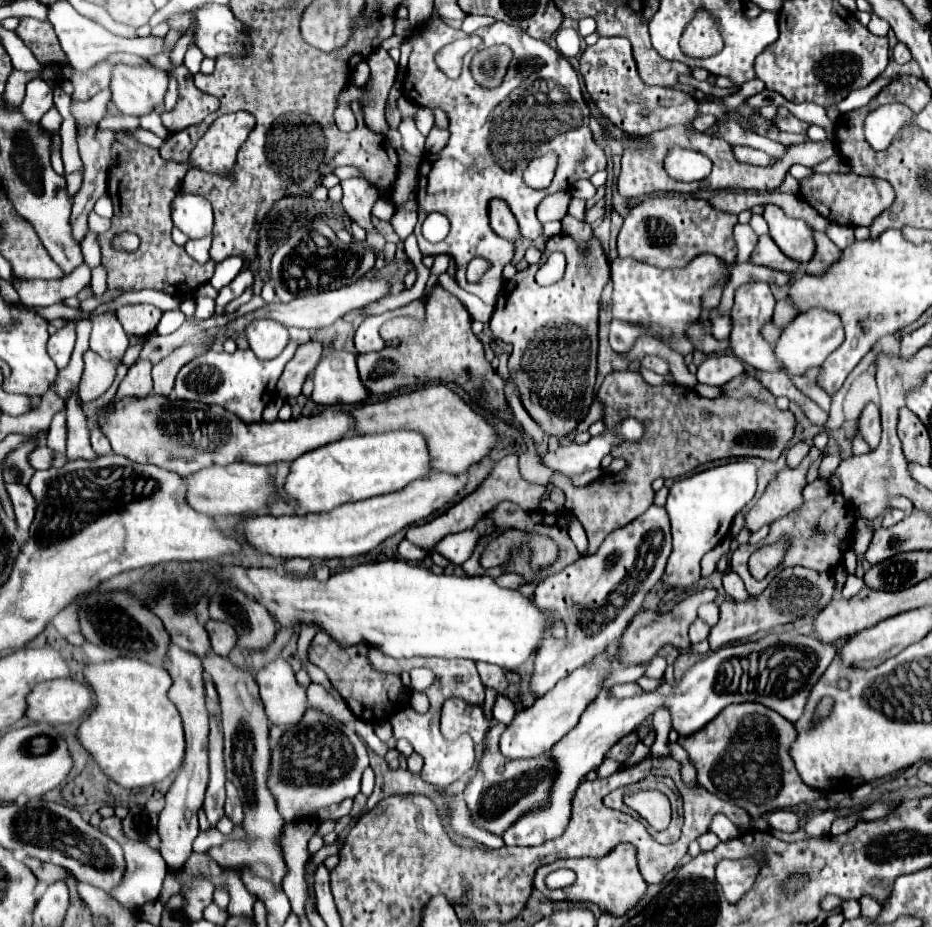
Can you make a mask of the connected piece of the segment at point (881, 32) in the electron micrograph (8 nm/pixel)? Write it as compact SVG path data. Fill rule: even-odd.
M871 16L871 22L867 28L877 36L887 36L887 32L889 32L889 24L879 16Z

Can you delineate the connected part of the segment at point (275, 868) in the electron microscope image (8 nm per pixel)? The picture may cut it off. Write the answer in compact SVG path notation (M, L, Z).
M209 650L207 658L203 658L203 668L207 674L211 674L221 700L221 728L225 736L227 780L231 780L239 790L245 808L243 828L247 836L255 838L253 842L225 842L207 850L207 856L215 860L221 868L249 866L255 874L263 874L263 878L271 878L273 882L281 884L285 876L285 862L277 846L277 838L281 834L283 820L279 818L279 812L275 808L275 798L265 786L269 770L269 718L265 714L257 682L247 670L239 668L229 658L217 656L213 650Z

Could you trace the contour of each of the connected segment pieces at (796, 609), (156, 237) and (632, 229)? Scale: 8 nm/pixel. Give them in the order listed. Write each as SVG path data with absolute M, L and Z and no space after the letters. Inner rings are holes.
M801 566L783 568L759 598L751 598L749 602L733 602L731 600L731 602L721 604L719 622L711 628L711 634L709 634L711 650L717 650L717 648L725 646L727 642L749 638L759 630L767 632L775 626L795 622L803 616L815 616L829 604L833 590L835 590L833 576L817 574L817 572L813 572L809 568L801 568Z
M117 134L119 142L125 144L133 156L129 164L113 166L109 172L109 196L113 200L115 216L109 232L99 234L99 244L103 252L103 266L107 268L107 286L123 290L143 290L155 288L171 296L187 296L201 284L211 280L211 274L217 266L215 260L205 264L193 260L185 248L173 244L171 240L171 200L177 196L179 186L183 184L183 174L187 174L187 164L167 162L159 156L155 148L141 146L129 136ZM121 232L131 232L141 238L141 246L135 252L121 252L113 248L113 238Z
M649 196L629 210L623 220L617 252L623 258L635 258L639 262L657 268L677 268L685 266L697 254L717 254L727 264L735 260L733 226L737 216L727 212L717 212L709 206L705 198L695 196Z

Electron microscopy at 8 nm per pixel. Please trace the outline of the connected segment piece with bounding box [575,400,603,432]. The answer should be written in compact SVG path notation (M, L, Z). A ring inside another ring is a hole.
M597 400L591 404L591 410L589 410L589 414L587 414L587 418L583 418L583 422L579 422L577 424L577 430L575 432L583 432L583 430L587 430L593 422L597 422L597 420L601 420L603 418L603 404L599 404Z

